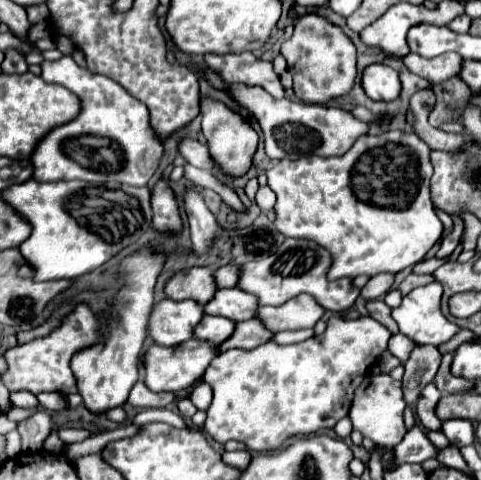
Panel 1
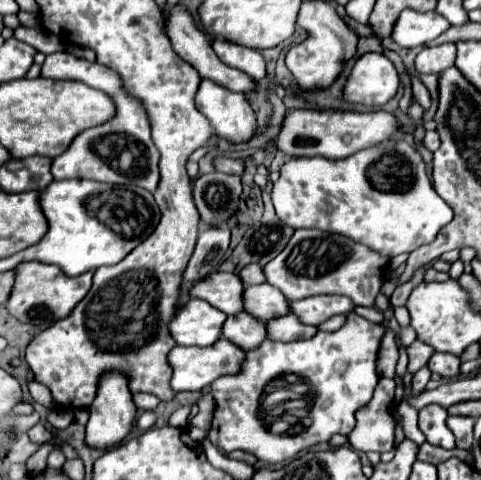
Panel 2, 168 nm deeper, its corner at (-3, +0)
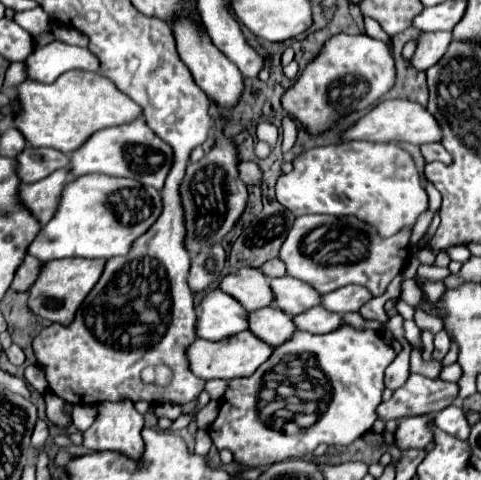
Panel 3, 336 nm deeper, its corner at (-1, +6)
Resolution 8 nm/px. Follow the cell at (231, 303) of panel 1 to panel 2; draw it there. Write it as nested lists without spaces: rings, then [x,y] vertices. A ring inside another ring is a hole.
[[[270,284],[246,286],[244,306],[248,314],[264,322],[290,314],[290,300],[286,300],[286,296],[280,294],[280,290]]]

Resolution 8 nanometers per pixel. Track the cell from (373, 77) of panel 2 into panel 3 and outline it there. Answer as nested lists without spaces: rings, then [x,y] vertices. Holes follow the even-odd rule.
[[[336,34],[326,44],[322,54],[306,66],[302,76],[282,96],[284,110],[300,120],[310,132],[326,130],[336,118],[356,110],[370,108],[396,82],[394,58],[388,46],[368,34],[348,36]]]

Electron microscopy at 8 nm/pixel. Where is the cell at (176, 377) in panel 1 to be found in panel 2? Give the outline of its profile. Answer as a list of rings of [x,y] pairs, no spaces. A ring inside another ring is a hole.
[[[220,338],[216,344],[206,346],[206,348],[200,348],[200,346],[176,346],[168,354],[168,362],[174,368],[170,384],[172,384],[172,388],[176,392],[210,388],[210,384],[214,380],[218,380],[220,376],[238,374],[238,370],[242,368],[242,358],[246,358],[246,352],[242,348],[238,348],[234,342],[226,340],[226,338]]]

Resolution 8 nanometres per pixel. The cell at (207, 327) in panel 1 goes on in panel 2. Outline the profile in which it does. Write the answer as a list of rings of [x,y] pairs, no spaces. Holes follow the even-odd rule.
[[[246,312],[228,316],[228,320],[222,328],[222,336],[230,342],[236,342],[236,346],[240,346],[242,350],[254,350],[264,340],[268,340],[266,322],[254,318],[252,314],[246,314]]]

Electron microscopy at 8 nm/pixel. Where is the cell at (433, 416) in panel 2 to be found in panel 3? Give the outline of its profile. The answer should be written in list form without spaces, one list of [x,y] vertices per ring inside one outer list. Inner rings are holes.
[[[408,416],[400,422],[396,434],[396,446],[404,448],[428,448],[434,442],[434,428],[430,416]]]

